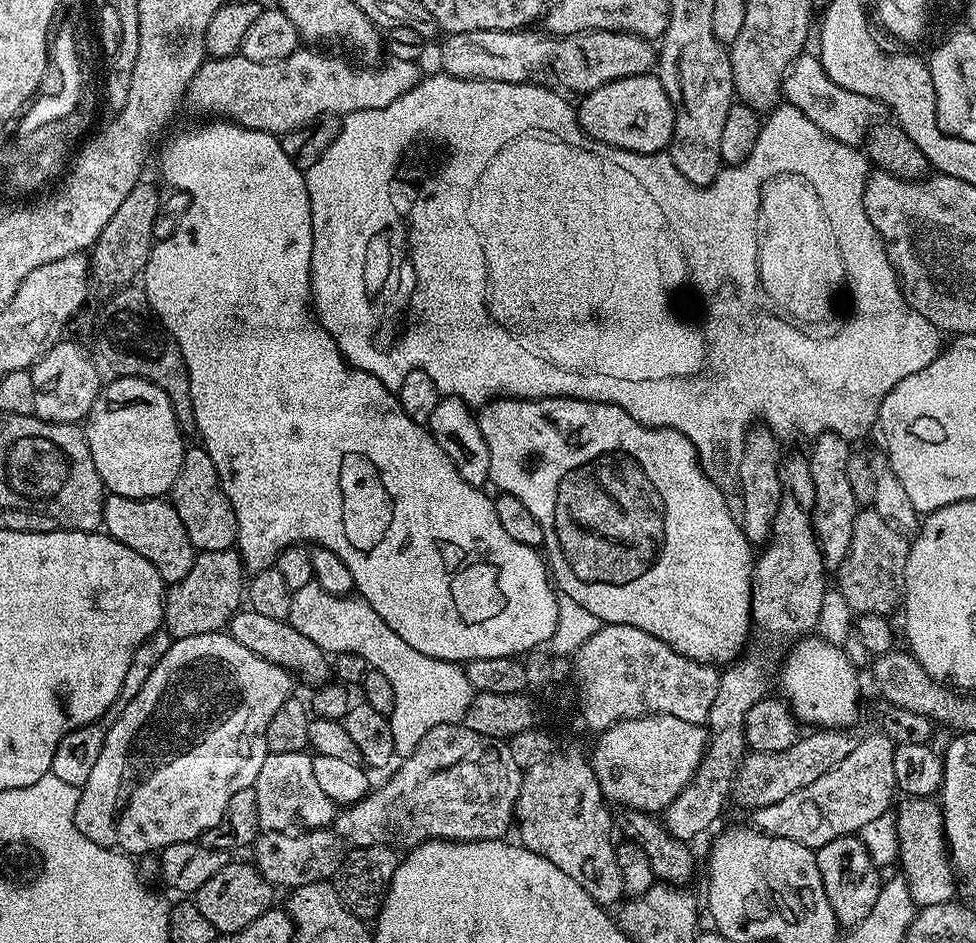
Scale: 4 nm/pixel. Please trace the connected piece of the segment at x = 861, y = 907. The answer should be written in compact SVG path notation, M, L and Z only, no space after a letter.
M859 835L834 838L834 842L826 842L826 846L815 849L818 870L822 874L822 886L826 890L826 898L830 902L830 910L836 915L837 925L851 926L862 922L870 910L874 910L874 898L878 898L878 890L882 883L881 873L870 862L870 854L866 854L866 846L862 846Z

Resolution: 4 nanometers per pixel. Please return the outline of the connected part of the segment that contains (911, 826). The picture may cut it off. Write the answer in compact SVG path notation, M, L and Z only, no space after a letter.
M908 798L903 802L905 804L901 806L900 812L895 813L900 847L898 868L908 883L910 898L914 898L920 908L945 903L951 897L948 895L952 892L953 869L950 867L950 852L944 839L942 809L939 803L928 798Z

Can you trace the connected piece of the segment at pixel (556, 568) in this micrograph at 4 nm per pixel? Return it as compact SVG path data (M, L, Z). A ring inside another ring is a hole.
M555 396L545 400L497 398L479 409L478 419L482 438L486 438L486 446L490 446L488 479L493 485L497 484L500 492L514 494L518 502L525 503L526 510L530 510L530 514L538 518L544 535L542 548L546 553L546 563L555 587L563 595L574 598L578 606L590 610L590 614L594 614L594 618L604 624L638 626L638 630L646 630L646 634L654 634L654 638L665 640L678 654L703 664L727 666L745 651L753 631L754 548L745 538L739 519L733 513L732 516L728 513L728 500L720 493L721 485L706 475L700 466L696 448L681 432L673 428L645 428L618 406L589 400L571 400L568 396Z

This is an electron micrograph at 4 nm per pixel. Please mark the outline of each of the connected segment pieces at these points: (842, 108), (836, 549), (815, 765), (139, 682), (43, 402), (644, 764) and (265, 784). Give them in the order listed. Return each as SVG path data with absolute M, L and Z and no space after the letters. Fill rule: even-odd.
M802 54L792 63L791 69L784 78L782 85L782 96L787 103L792 104L810 122L814 122L827 136L833 136L849 146L859 145L862 134L867 133L870 123L864 117L864 112L860 108L847 108L844 104L836 104L835 96L844 96L846 89L838 86L828 75L824 73L824 67L820 64L819 55ZM861 132L861 136L860 136Z
M821 432L811 441L812 453L807 453L808 469L814 478L814 506L812 507L812 524L816 531L816 541L820 543L820 553L824 567L828 570L839 569L850 550L854 533L854 522L858 505L854 490L850 490L850 478L846 475L848 459L853 455L849 441L843 440L833 432Z
M821 728L809 731L809 736L797 738L786 750L777 752L749 751L740 763L738 774L732 783L731 799L736 800L747 810L755 810L762 806L771 806L774 802L782 802L794 790L802 790L802 786L810 786L810 782L822 778L826 770L834 770L838 762L843 762L854 750L857 742L855 735L839 728Z
M161 630L150 638L146 638L146 642L142 642L142 646L138 646L134 650L134 658L130 658L130 670L126 670L126 679L122 682L122 690L118 690L118 698L114 698L114 702L110 702L108 709L97 720L66 734L66 738L62 738L62 742L58 742L58 750L54 750L51 775L62 778L62 782L70 782L70 786L83 788L86 778L90 778L90 769L94 767L94 762L98 762L98 754L102 754L102 742L106 742L106 734L110 730L110 726L114 726L114 722L118 722L122 710L126 710L126 706L130 706L134 694L138 694L138 690L142 690L146 678L150 678L150 670L154 670L154 666L158 666L158 662L162 662L166 650L170 650L172 642L172 635Z
M61 339L30 369L34 378L34 414L39 420L55 424L83 421L100 393L102 379L96 369L97 361L92 361L86 349L68 339Z
M670 714L661 716L641 716L638 720L619 720L605 732L595 737L596 749L590 752L590 763L600 783L605 801L616 806L636 808L640 812L663 813L665 808L682 794L682 790L694 778L704 757L704 747L708 744L708 730L705 725L682 722Z
M307 751L278 754L269 752L253 784L261 829L290 832L327 828L338 815L338 806L320 789L314 779L312 756Z

